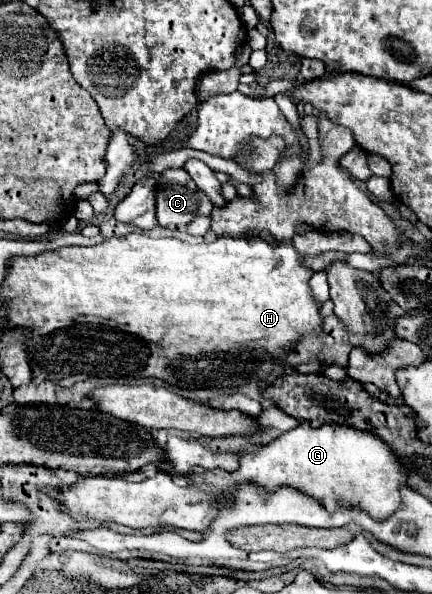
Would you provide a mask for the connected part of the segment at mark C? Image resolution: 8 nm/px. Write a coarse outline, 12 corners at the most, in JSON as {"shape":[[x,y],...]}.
{"shape":[[185,169],[159,175],[157,219],[183,229],[213,207]]}

